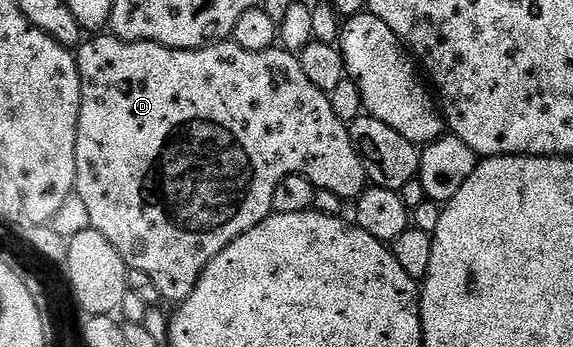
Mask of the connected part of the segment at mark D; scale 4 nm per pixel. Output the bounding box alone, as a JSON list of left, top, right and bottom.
[74,36,369,303]

